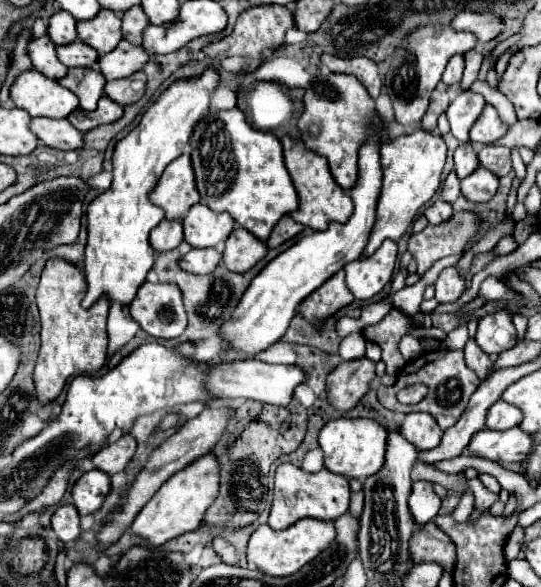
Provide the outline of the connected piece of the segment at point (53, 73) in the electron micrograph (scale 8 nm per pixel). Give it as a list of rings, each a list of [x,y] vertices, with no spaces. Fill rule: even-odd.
[[[48,36],[30,38],[30,42],[28,42],[28,56],[32,60],[32,66],[40,74],[58,80],[58,76],[66,74],[66,66],[56,60],[54,48],[56,48],[56,44]]]

